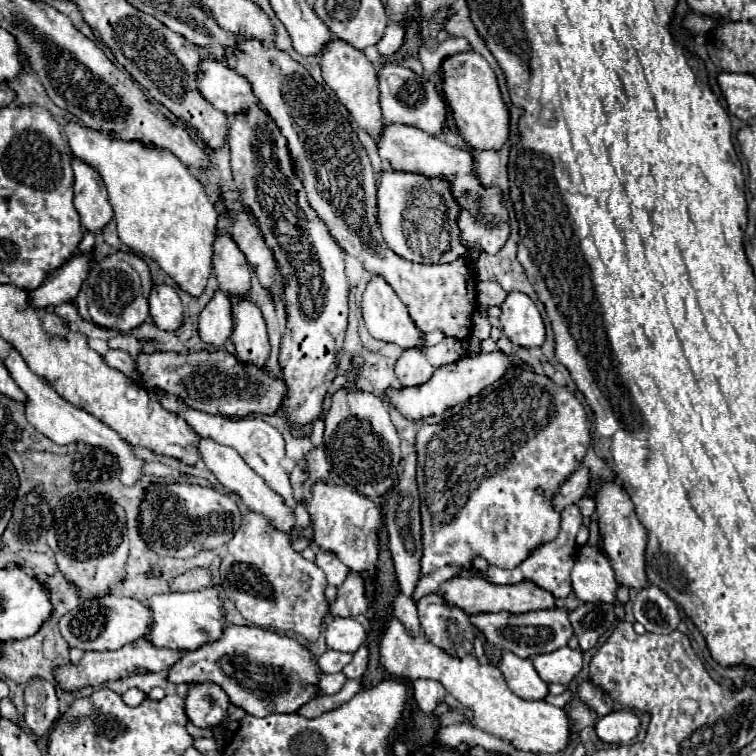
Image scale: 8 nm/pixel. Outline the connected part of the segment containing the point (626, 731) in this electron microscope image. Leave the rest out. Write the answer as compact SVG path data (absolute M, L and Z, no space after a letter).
M616 710L602 716L596 724L596 732L604 742L628 744L638 734L640 718L632 710Z

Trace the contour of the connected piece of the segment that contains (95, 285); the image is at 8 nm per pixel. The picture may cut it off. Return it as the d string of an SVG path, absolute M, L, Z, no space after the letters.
M114 252L90 268L88 278L80 288L76 306L82 318L116 332L130 332L150 316L148 294L152 288L150 270L142 258L132 252Z

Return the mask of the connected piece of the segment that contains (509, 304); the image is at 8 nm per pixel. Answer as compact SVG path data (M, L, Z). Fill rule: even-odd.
M510 292L500 306L500 324L506 338L522 348L544 344L544 322L536 304L522 292Z

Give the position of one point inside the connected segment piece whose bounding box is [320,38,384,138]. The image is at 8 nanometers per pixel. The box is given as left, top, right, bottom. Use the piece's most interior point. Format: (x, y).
(347, 71)

